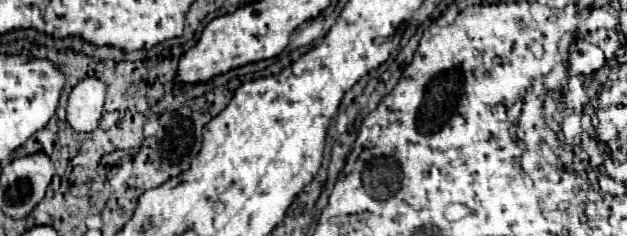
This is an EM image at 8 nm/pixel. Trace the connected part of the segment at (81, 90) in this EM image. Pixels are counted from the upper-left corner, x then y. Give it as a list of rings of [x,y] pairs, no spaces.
[[[86,78],[76,84],[68,96],[66,120],[78,132],[92,132],[102,118],[104,82],[98,78]]]

